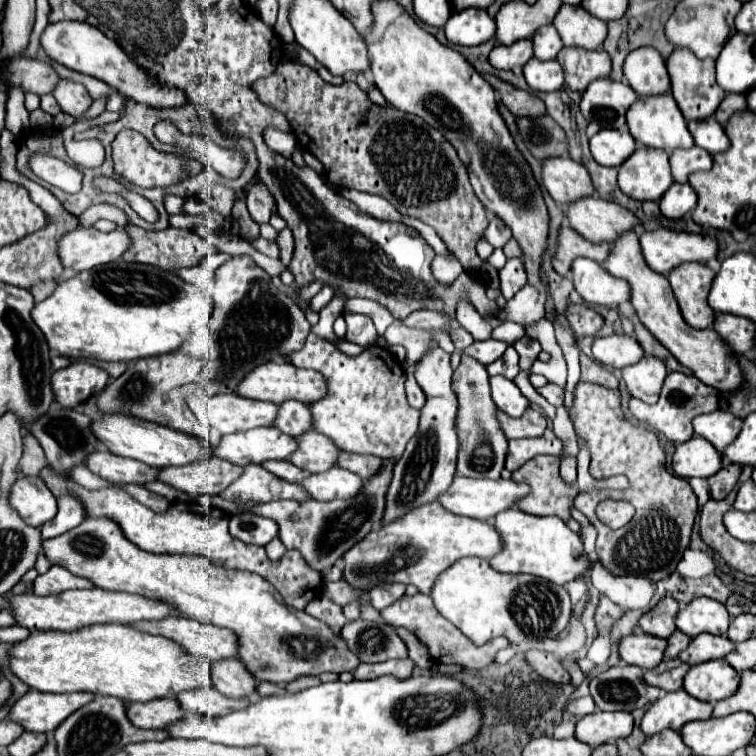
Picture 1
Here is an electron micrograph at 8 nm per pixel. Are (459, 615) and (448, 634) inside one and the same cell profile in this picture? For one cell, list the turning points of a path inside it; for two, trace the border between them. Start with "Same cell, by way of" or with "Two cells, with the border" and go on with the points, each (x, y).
Two cells, with the border (430, 595), (435, 608), (477, 646), (482, 646), (489, 640), (499, 636), (508, 638), (511, 646)

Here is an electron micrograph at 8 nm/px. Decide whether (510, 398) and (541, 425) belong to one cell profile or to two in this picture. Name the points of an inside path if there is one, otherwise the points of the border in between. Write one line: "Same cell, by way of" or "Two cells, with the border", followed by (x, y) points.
Two cells, with the border (498, 411), (503, 411), (505, 412), (505, 414), (508, 414), (513, 418), (520, 418), (532, 406)

